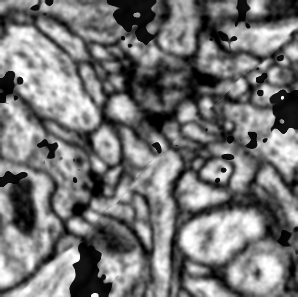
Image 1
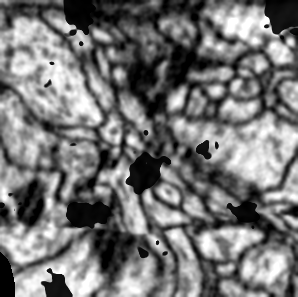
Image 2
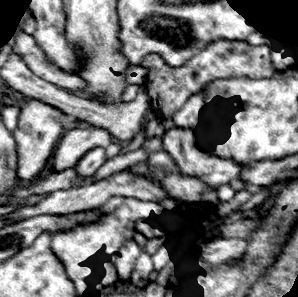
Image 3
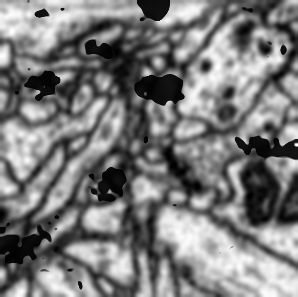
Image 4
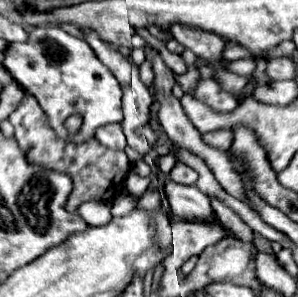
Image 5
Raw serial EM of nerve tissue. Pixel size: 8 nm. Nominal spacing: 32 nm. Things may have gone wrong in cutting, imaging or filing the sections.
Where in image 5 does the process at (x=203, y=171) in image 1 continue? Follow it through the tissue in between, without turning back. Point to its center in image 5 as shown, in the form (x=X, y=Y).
(x=182, y=174)

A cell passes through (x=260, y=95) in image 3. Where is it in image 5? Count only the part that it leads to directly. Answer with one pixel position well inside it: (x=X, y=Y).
(x=58, y=69)

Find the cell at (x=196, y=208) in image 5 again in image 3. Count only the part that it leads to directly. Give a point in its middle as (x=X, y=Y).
(x=70, y=148)

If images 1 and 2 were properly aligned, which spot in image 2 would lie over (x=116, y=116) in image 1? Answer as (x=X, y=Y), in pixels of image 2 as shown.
(x=121, y=113)

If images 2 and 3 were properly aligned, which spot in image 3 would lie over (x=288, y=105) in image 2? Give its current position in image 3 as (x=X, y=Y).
(x=108, y=296)

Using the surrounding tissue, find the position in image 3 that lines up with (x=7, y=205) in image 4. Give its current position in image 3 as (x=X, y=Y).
(x=26, y=239)

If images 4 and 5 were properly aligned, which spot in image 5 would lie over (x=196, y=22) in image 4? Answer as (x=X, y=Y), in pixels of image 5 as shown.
(x=108, y=39)

